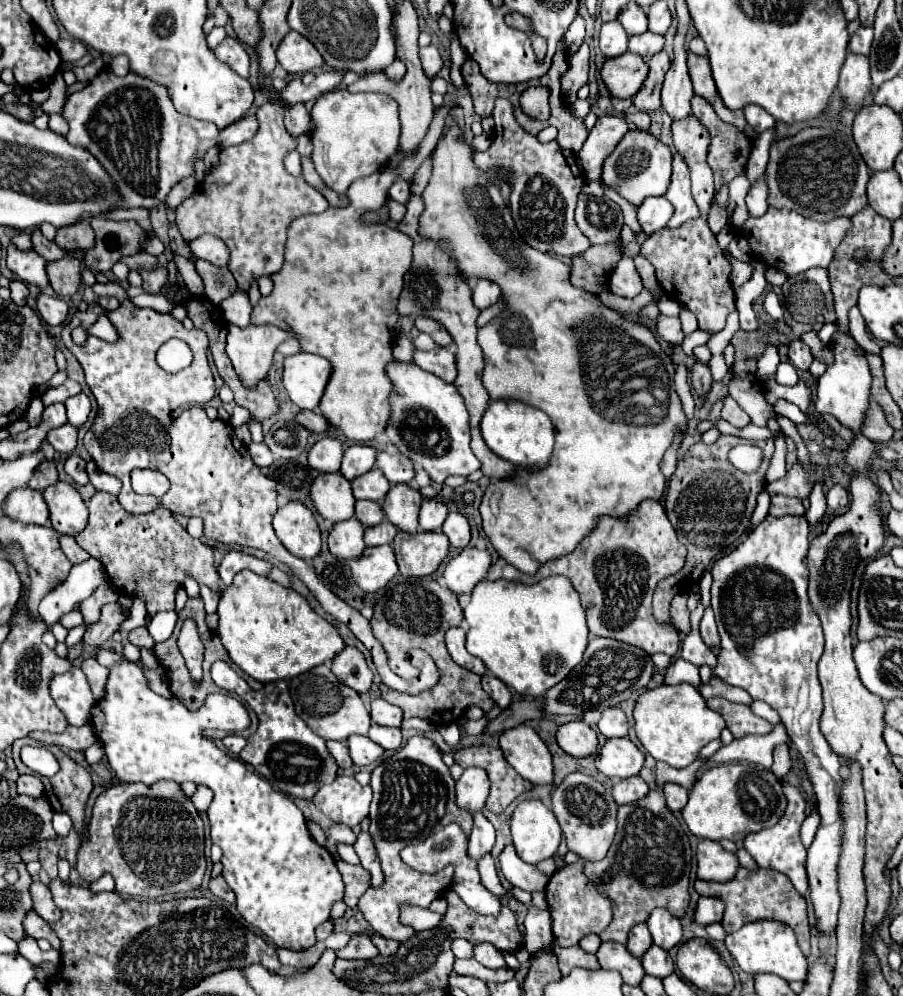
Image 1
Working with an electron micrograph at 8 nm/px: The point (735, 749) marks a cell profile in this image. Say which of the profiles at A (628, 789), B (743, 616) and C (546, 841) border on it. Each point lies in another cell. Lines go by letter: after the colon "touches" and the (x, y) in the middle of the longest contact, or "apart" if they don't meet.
A: apart
B: touches (785, 729)
C: apart

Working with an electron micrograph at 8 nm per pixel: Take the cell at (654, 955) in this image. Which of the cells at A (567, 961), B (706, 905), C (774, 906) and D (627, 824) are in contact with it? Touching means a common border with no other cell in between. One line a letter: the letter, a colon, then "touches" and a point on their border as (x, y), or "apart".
A: apart
B: apart
C: apart
D: apart

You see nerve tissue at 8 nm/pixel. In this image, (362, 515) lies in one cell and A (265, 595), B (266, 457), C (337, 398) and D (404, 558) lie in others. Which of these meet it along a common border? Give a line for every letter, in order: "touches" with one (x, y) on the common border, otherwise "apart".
A: apart
B: apart
C: apart
D: apart

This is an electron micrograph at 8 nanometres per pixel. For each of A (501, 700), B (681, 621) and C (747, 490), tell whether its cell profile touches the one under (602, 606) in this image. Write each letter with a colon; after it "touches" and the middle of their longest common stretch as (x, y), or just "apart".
A: apart
B: touches (674, 626)
C: touches (673, 573)

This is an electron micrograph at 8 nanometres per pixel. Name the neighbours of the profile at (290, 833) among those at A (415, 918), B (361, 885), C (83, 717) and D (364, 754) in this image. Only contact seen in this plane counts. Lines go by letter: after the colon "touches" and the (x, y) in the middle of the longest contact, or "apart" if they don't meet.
A: apart
B: touches (341, 879)
C: touches (90, 712)
D: apart

